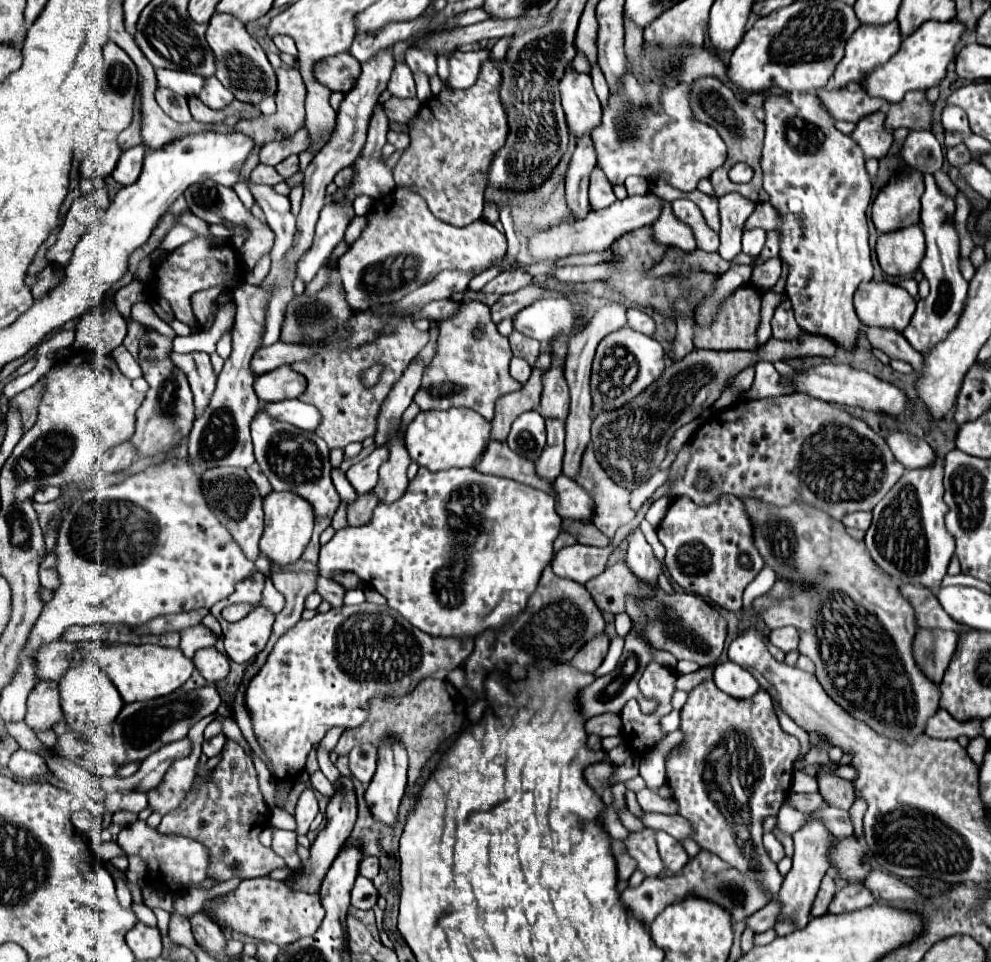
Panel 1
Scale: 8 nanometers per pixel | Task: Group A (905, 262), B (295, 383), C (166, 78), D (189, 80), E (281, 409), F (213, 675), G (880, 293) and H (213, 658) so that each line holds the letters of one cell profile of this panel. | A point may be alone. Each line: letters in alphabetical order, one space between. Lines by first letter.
A
B
C D
E
F H
G

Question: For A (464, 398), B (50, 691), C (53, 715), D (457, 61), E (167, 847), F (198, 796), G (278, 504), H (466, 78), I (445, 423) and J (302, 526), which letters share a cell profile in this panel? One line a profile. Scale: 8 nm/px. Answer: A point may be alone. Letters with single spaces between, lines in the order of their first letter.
A
B C
D H
E
F
G J
I

